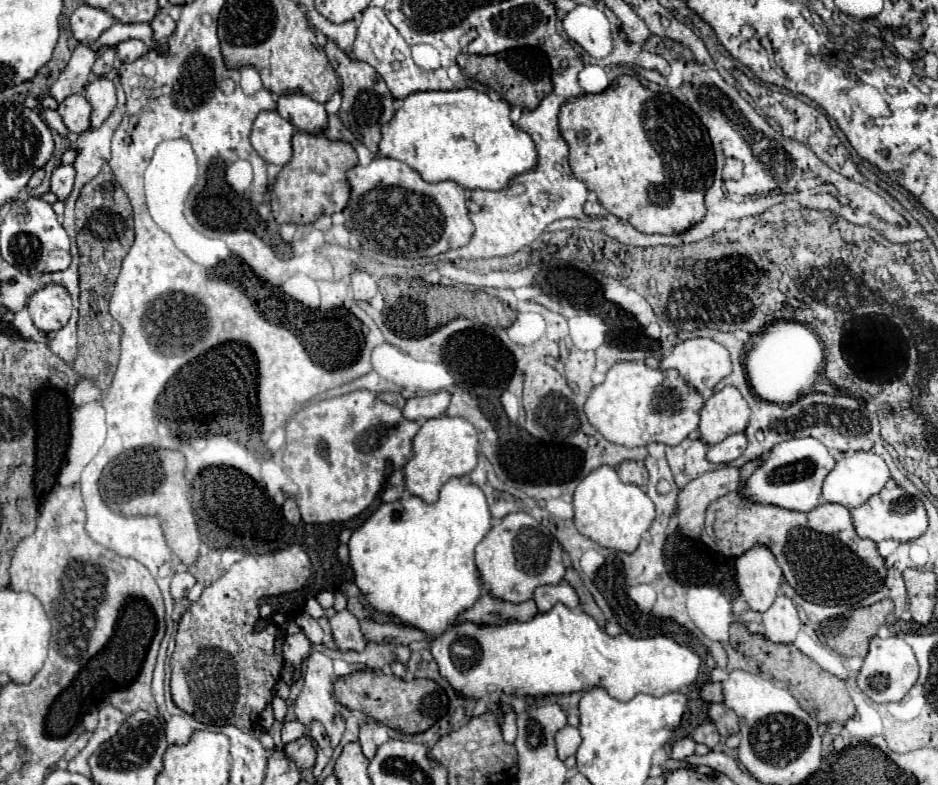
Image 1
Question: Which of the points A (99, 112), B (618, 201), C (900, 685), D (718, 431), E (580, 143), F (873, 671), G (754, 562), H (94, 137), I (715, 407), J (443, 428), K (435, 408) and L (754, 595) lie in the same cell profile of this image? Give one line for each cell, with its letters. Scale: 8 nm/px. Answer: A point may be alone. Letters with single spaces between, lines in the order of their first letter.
A
B E
C F
D I
G L
H
J
K

